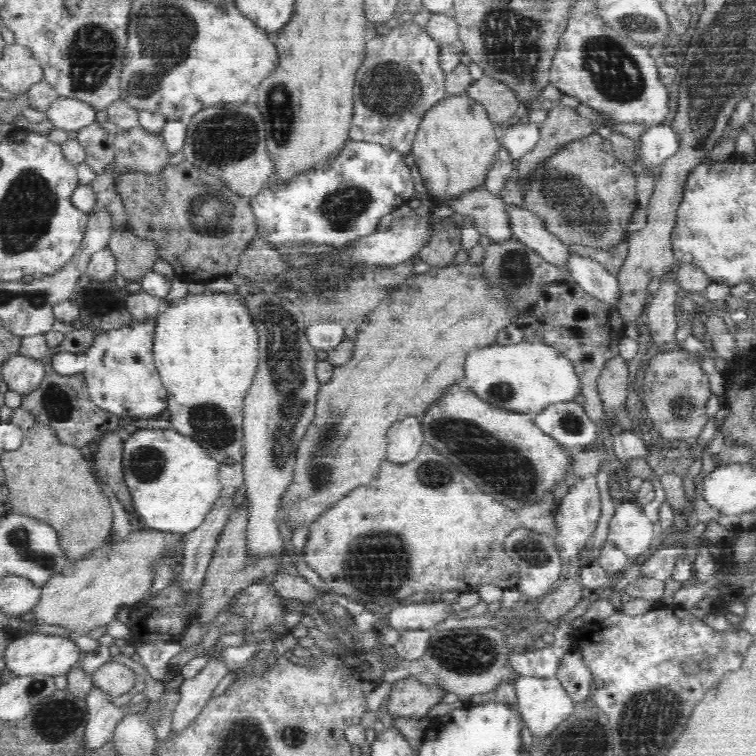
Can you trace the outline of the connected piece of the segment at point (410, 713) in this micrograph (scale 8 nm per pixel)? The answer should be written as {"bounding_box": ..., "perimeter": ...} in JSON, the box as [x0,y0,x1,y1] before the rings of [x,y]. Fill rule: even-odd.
{"bounding_box":[387,673,447,719],"perimeter":[[[407,673],[390,685],[387,710],[392,717],[399,715],[422,719],[447,693],[444,684],[426,684],[416,673]]]}

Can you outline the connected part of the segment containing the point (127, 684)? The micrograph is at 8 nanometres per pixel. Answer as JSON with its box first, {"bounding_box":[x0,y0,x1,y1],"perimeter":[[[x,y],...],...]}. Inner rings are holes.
{"bounding_box":[93,658,138,697],"perimeter":[[[117,658],[107,661],[93,672],[93,682],[110,694],[118,697],[127,693],[138,679],[138,674],[128,666],[119,662]]]}

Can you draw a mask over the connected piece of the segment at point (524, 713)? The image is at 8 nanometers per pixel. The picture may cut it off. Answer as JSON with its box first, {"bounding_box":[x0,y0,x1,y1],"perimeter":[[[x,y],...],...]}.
{"bounding_box":[513,674,577,741],"perimeter":[[[556,674],[547,679],[519,676],[513,686],[517,692],[517,710],[535,740],[541,741],[552,736],[556,728],[560,727],[576,711],[577,703],[574,702],[573,696],[570,696]]]}

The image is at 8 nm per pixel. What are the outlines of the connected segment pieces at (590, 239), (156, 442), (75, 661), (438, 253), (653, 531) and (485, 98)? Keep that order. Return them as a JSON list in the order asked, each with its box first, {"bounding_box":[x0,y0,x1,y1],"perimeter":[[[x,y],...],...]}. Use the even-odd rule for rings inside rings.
[{"bounding_box":[524,130,638,251],"perimeter":[[[594,130],[588,136],[584,136],[580,140],[570,143],[568,147],[564,147],[561,151],[558,151],[554,158],[546,162],[544,168],[538,174],[537,179],[533,180],[533,186],[529,188],[529,191],[525,194],[524,205],[540,215],[540,218],[544,221],[545,227],[557,237],[562,239],[562,242],[570,247],[571,245],[582,245],[590,248],[594,248],[599,251],[610,251],[614,247],[626,242],[628,236],[631,234],[628,232],[628,226],[632,222],[632,214],[634,210],[638,208],[638,192],[636,191],[636,176],[624,163],[620,162],[618,158],[614,157],[614,148],[608,138],[603,138],[600,134]]]},{"bounding_box":[121,428,222,532],"perimeter":[[[142,428],[142,430],[132,430],[129,431],[128,437],[123,439],[122,442],[122,458],[121,464],[124,482],[129,488],[129,493],[131,494],[135,511],[139,514],[141,520],[146,526],[151,526],[152,528],[157,528],[158,530],[169,530],[170,532],[190,532],[195,528],[198,528],[206,515],[212,510],[214,503],[218,496],[220,496],[222,485],[220,484],[220,479],[218,478],[218,463],[216,460],[211,459],[210,455],[202,448],[198,443],[196,443],[192,438],[188,436],[180,435],[175,429],[170,428],[170,430],[158,430],[158,428]]]},{"bounding_box":[5,632,83,676],"perimeter":[[[26,632],[24,635],[15,635],[12,642],[5,649],[5,665],[11,676],[24,676],[24,674],[51,674],[64,675],[70,669],[78,666],[83,659],[78,642],[72,636],[59,636],[40,632]]]},{"bounding_box":[417,204,462,267],"perimeter":[[[448,204],[435,205],[431,211],[433,216],[436,217],[436,231],[433,232],[433,236],[429,240],[429,243],[424,248],[421,248],[421,250],[417,252],[417,255],[422,261],[431,266],[445,267],[454,260],[456,252],[462,248],[461,227],[458,226],[454,218],[452,218],[454,210],[452,207],[448,206]]]},{"bounding_box":[607,502,658,565],"perimeter":[[[627,502],[616,508],[609,522],[607,540],[627,556],[628,562],[631,565],[636,562],[641,554],[650,550],[650,546],[652,546],[652,542],[654,542],[654,538],[658,533],[657,527],[657,524],[652,523],[646,518],[641,507],[635,503]]]},{"bounding_box":[466,75,521,127],"perimeter":[[[483,75],[467,88],[466,94],[487,108],[490,120],[499,127],[519,116],[521,102],[516,91],[505,82]]]}]

